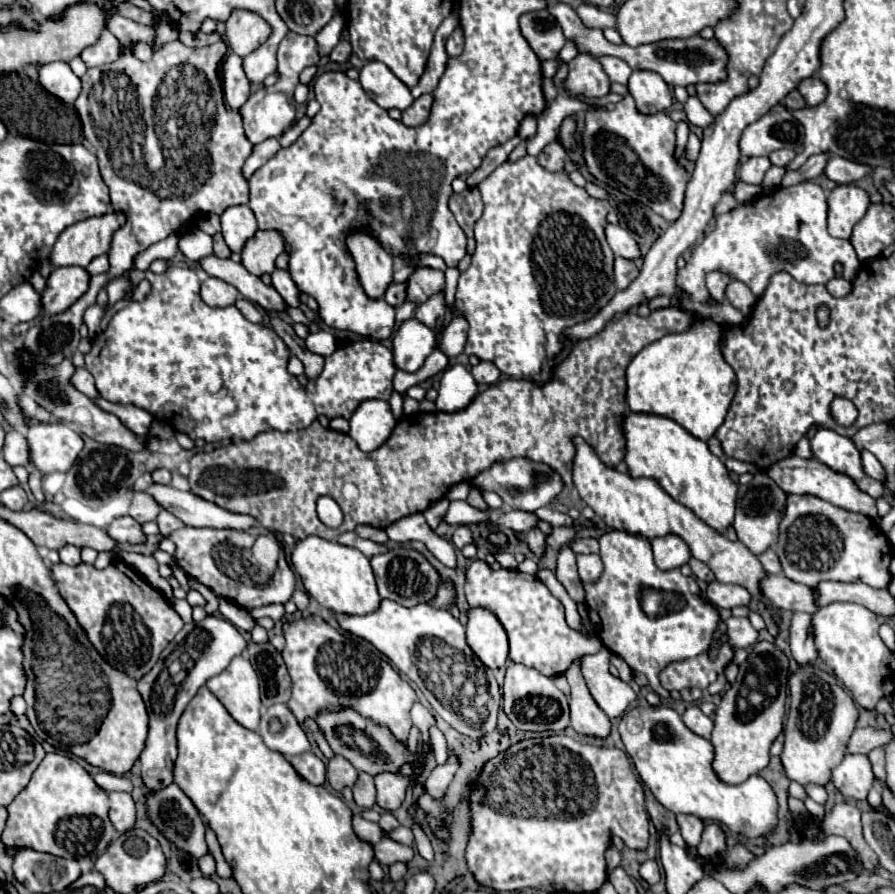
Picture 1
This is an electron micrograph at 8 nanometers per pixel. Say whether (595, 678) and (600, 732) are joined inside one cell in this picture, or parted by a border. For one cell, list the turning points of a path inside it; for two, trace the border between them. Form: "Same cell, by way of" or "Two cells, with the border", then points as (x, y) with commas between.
Two cells, with the border (578, 660), (581, 675), (583, 675), (583, 679), (595, 703), (613, 721)

